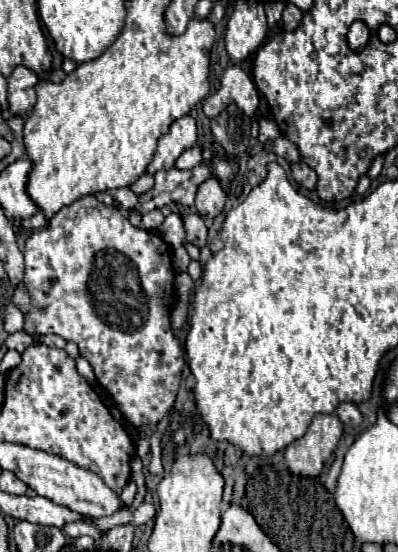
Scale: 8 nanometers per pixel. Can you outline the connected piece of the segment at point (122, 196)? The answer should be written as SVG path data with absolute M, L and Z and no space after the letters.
M131 188L115 190L113 198L119 202L119 208L133 208L137 204L137 194Z

